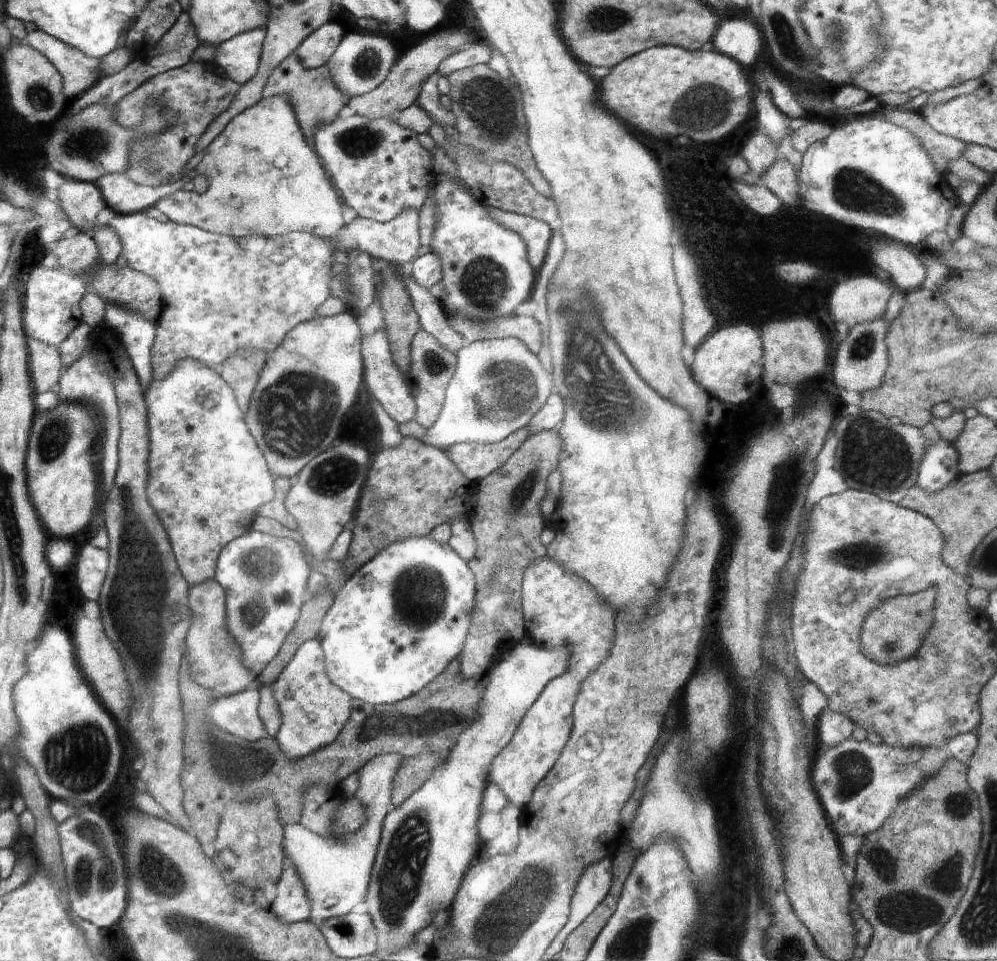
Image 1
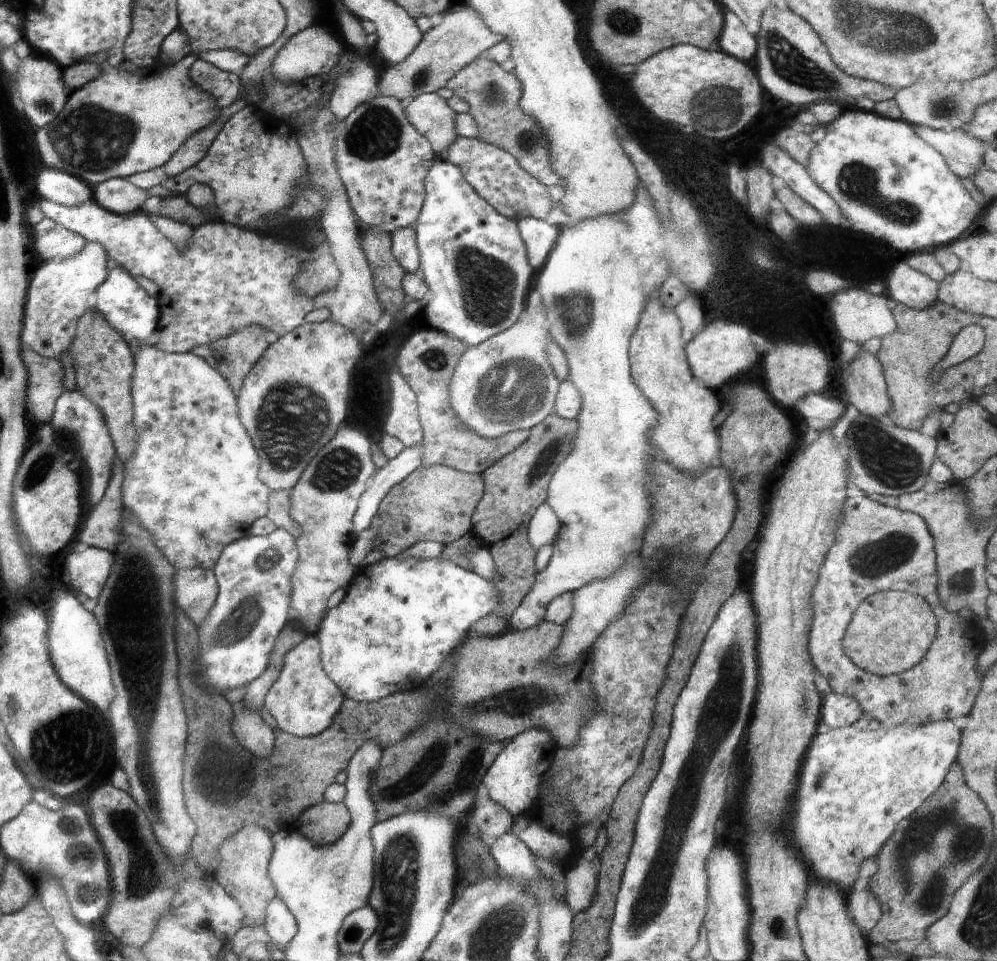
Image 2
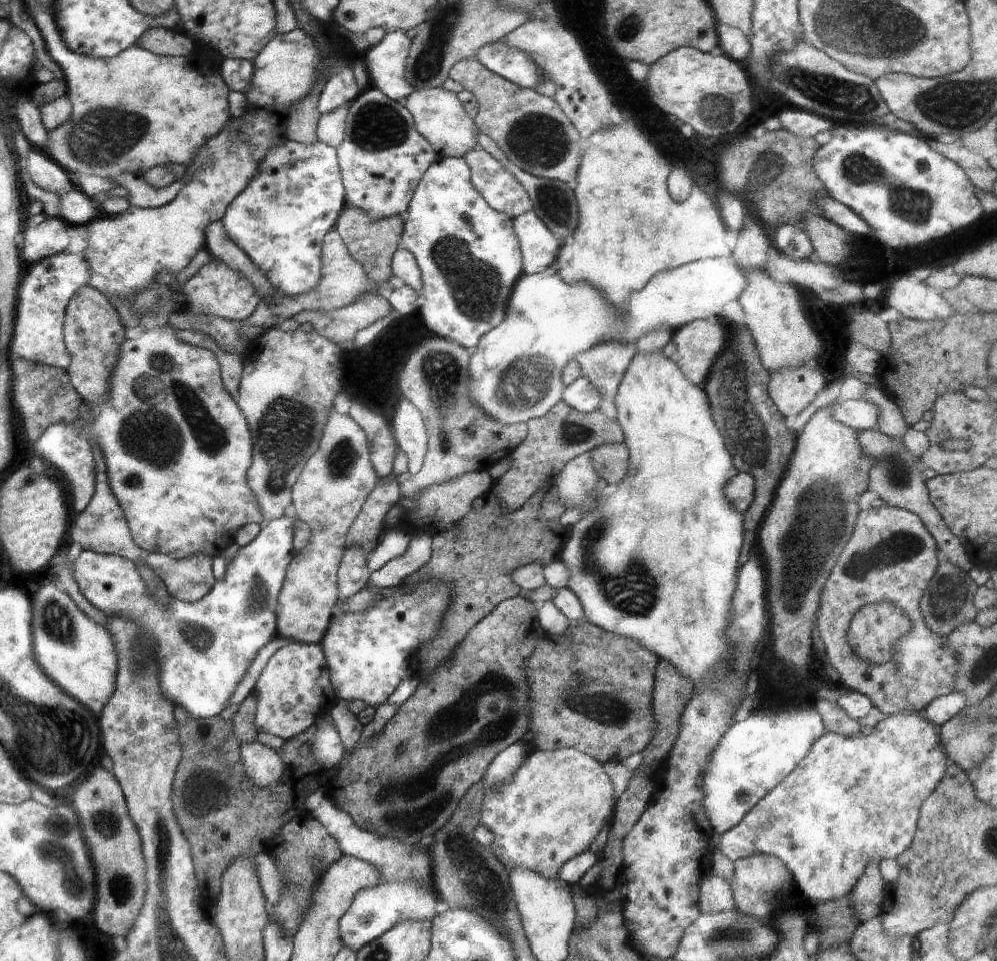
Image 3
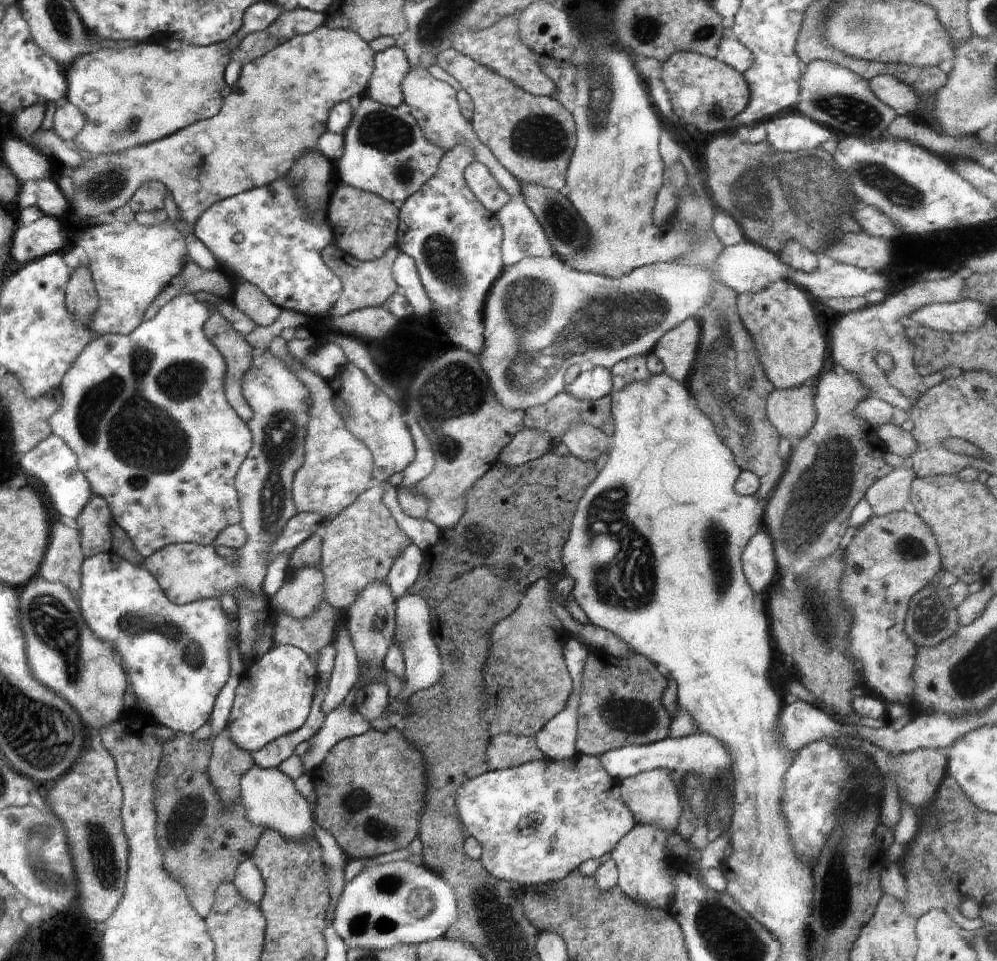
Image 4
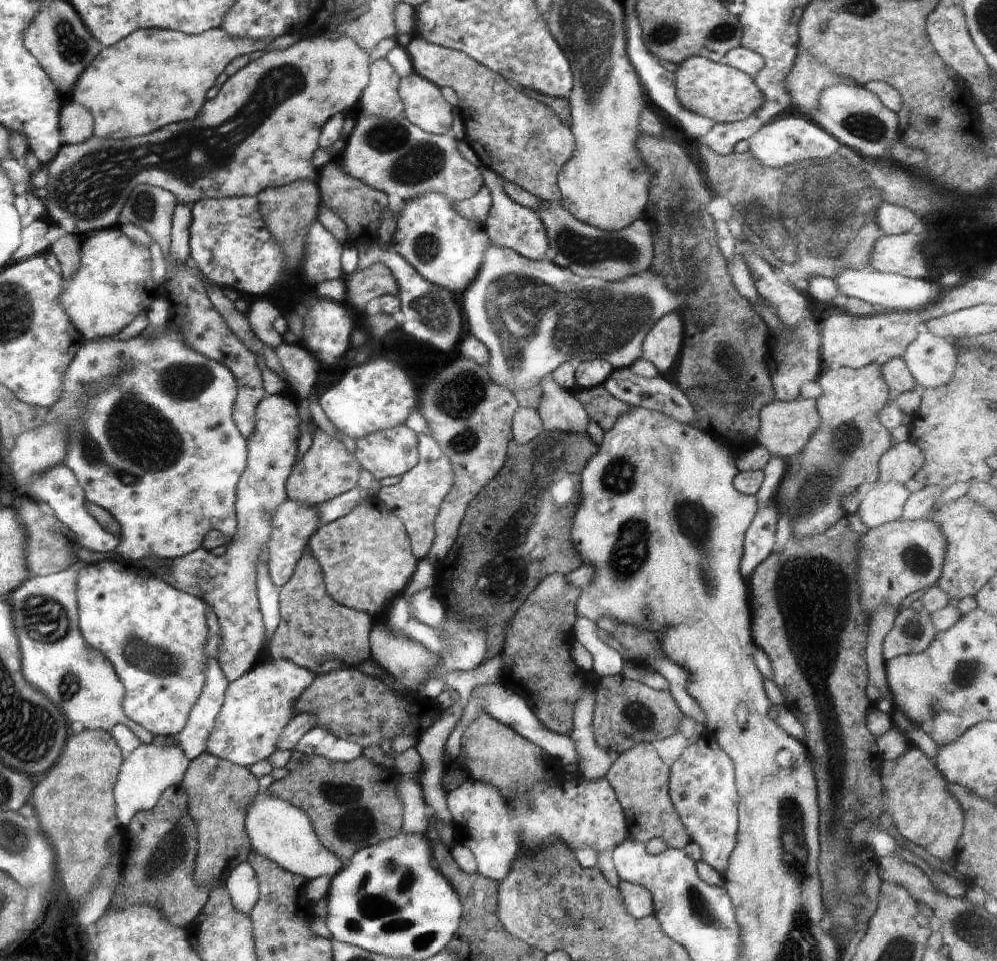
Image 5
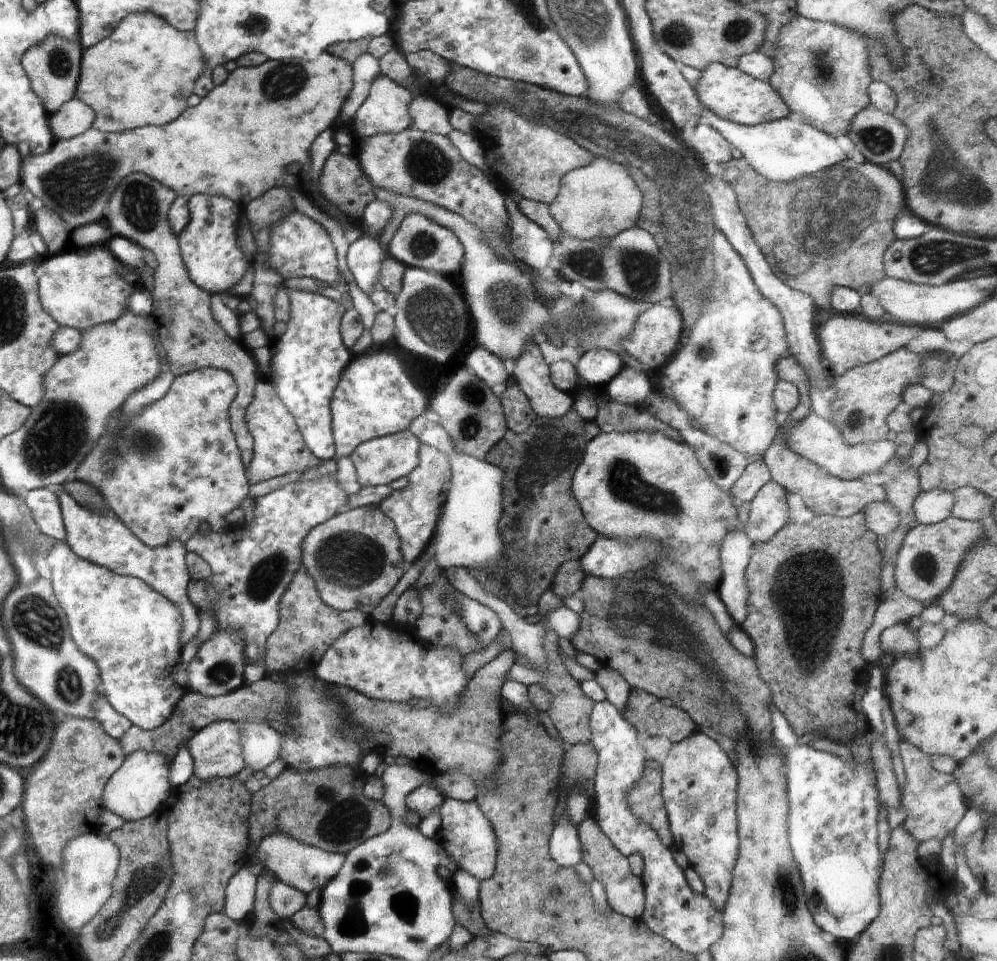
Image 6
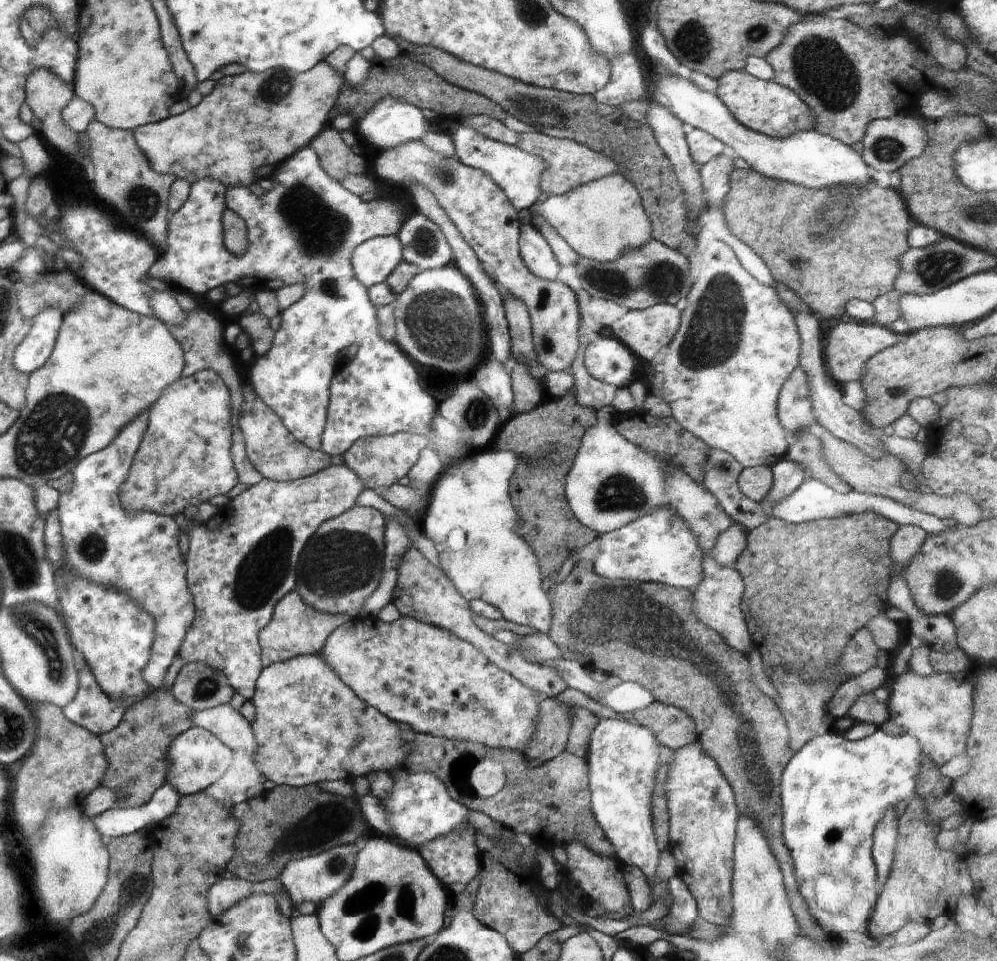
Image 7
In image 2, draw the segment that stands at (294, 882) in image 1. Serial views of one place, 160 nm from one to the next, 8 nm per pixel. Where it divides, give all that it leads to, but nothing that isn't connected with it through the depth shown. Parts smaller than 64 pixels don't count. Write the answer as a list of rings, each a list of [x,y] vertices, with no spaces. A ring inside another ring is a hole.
[[[276,896],[268,904],[265,918],[264,927],[272,942],[288,945],[298,933],[296,918],[280,896]]]

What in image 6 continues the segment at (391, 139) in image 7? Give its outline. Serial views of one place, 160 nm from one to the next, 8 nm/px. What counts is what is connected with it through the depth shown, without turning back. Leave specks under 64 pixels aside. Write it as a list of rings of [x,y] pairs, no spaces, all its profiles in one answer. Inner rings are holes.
[[[378,75],[368,98],[355,112],[356,137],[364,140],[374,133],[399,133],[412,126],[409,113],[414,94],[386,75]]]

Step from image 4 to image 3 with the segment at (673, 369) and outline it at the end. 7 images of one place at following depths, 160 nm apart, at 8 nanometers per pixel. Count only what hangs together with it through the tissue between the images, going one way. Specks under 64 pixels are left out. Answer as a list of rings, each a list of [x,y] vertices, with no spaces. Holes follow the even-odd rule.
[[[696,319],[674,331],[677,344],[675,360],[687,380],[700,384],[706,380],[712,364],[728,344],[722,324],[710,324],[707,319]]]

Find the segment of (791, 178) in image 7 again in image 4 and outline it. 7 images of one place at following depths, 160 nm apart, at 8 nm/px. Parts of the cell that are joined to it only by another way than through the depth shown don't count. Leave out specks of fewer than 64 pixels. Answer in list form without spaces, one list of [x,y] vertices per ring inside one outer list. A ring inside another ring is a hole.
[[[778,114],[766,122],[766,140],[780,152],[820,147],[832,134],[830,129],[800,114]]]

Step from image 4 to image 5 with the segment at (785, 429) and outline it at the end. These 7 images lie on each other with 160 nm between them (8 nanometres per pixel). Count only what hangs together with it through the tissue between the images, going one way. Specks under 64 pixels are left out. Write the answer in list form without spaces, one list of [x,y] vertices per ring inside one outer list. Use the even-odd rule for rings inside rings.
[[[798,397],[789,401],[779,401],[775,399],[759,412],[760,421],[760,441],[759,444],[768,449],[774,456],[780,456],[788,460],[790,456],[797,454],[804,448],[807,440],[810,440],[812,433],[820,424],[821,418],[816,408],[815,399],[803,399]]]

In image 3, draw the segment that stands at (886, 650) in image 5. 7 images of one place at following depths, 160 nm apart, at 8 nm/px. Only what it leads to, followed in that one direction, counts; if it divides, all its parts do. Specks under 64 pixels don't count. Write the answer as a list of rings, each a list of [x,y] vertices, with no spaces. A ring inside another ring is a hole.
[[[941,557],[936,574],[930,579],[920,599],[920,612],[925,625],[936,634],[948,636],[958,625],[974,621],[978,612],[973,602],[977,588],[977,584],[968,576],[967,571]]]

